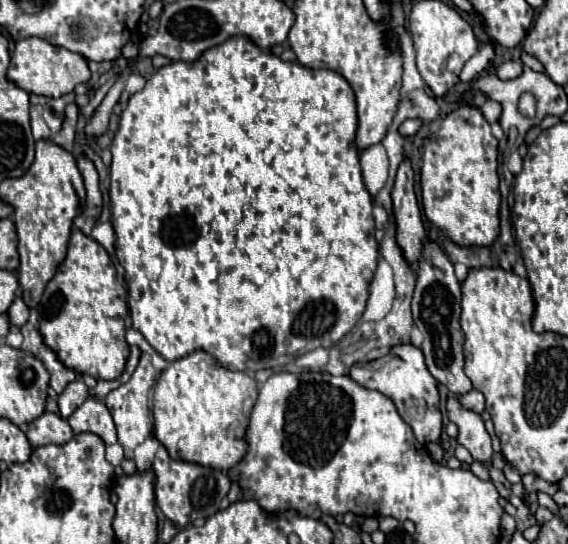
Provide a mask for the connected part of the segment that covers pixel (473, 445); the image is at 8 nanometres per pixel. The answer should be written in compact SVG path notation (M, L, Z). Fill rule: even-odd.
M457 399L447 401L447 411L449 411L449 419L459 427L457 441L471 451L475 461L487 463L493 455L493 449L491 449L491 437L483 425L483 419L477 413L463 409Z

